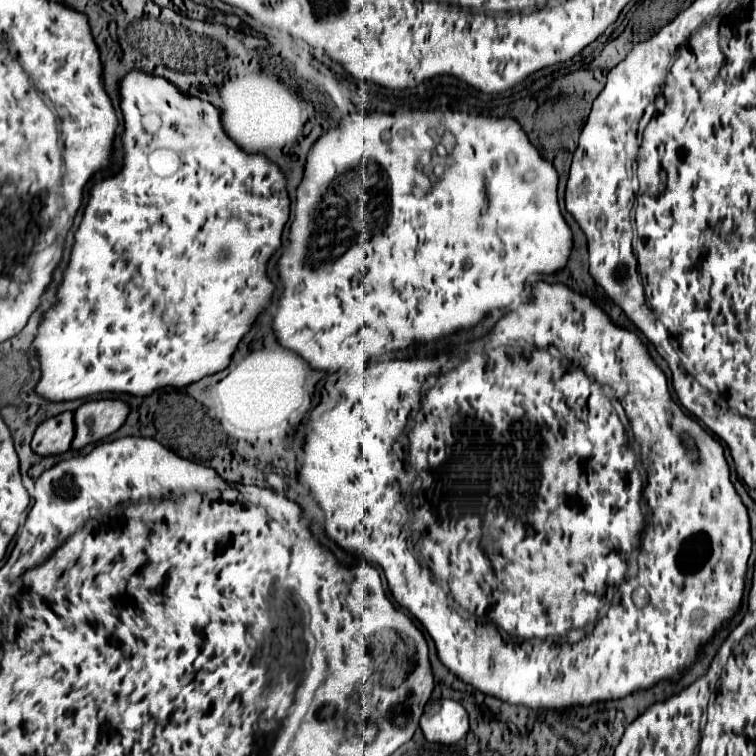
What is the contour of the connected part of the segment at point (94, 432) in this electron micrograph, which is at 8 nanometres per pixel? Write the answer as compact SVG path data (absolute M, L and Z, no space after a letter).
M101 399L81 405L75 411L75 439L71 447L75 451L97 443L115 433L127 419L129 407L119 399Z

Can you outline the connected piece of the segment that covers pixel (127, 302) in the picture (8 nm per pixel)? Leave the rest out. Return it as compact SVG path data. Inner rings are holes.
M131 69L119 81L119 107L123 111L123 121L125 121L123 125L127 129L123 131L121 137L123 167L117 171L117 175L103 177L91 187L81 225L75 233L75 243L71 247L69 263L63 271L63 279L55 293L55 301L43 313L43 319L37 327L37 335L31 345L41 369L41 377L33 391L35 395L51 403L85 399L99 393L127 393L133 397L149 397L157 389L163 387L179 389L179 387L193 385L203 377L215 375L229 367L231 357L237 351L237 345L249 333L255 319L263 311L267 311L271 297L275 293L275 285L267 275L267 263L273 257L273 253L283 247L281 233L283 233L283 225L289 219L289 205L291 205L287 193L287 175L281 171L281 167L269 161L265 153L247 153L239 149L239 145L223 131L221 111L213 103L193 97L187 91L181 91L177 85L155 73L147 73L143 69Z

